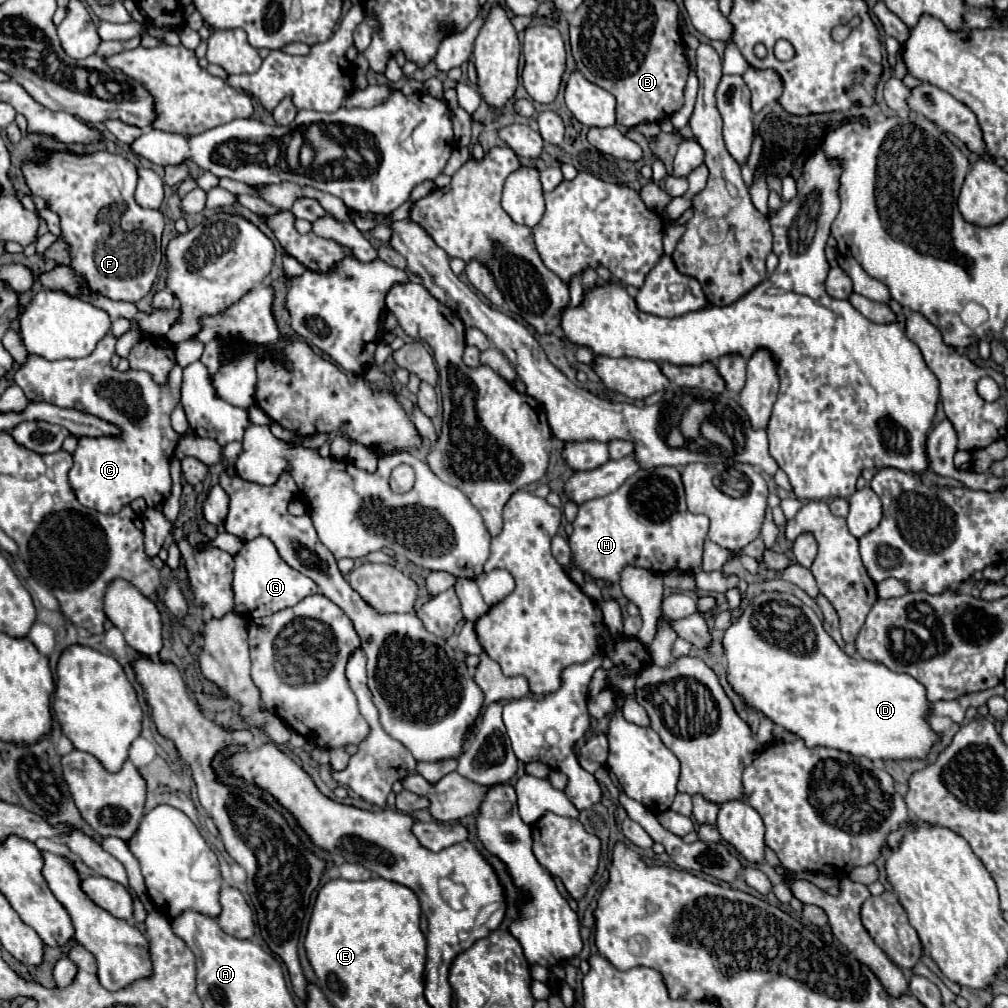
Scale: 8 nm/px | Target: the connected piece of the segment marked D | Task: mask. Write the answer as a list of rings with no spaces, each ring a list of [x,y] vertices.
[[[760,593],[758,597],[754,597],[752,601],[744,601],[742,603],[742,617],[734,619],[732,625],[726,629],[724,635],[724,653],[728,659],[728,681],[734,687],[736,693],[742,695],[742,699],[752,707],[762,711],[766,717],[770,717],[776,725],[796,733],[800,739],[804,739],[804,743],[808,747],[832,747],[850,755],[858,755],[858,757],[868,757],[870,761],[902,761],[902,759],[926,759],[932,745],[936,745],[940,741],[940,735],[936,731],[932,731],[930,723],[928,723],[928,715],[932,713],[930,701],[926,699],[926,689],[908,673],[894,673],[890,671],[886,665],[882,663],[874,663],[874,661],[866,661],[866,659],[854,659],[850,655],[846,655],[836,643],[834,639],[824,631],[822,621],[818,619],[818,615],[806,607],[800,599],[796,599],[794,595],[788,593]]]

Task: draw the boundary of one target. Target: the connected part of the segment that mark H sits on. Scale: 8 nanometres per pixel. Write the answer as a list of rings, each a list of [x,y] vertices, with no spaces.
[[[652,467],[640,469],[630,475],[622,487],[610,495],[590,499],[580,505],[578,517],[574,519],[574,533],[568,537],[572,549],[572,563],[590,579],[618,583],[620,573],[626,565],[636,565],[656,575],[664,575],[668,571],[684,571],[690,573],[700,569],[702,565],[702,547],[708,533],[708,517],[694,515],[686,507],[682,477],[676,467]]]

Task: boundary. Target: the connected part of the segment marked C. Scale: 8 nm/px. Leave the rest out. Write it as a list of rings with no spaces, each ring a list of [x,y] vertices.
[[[108,333],[98,343],[94,353],[88,357],[82,357],[82,359],[46,361],[38,355],[28,355],[26,365],[22,365],[14,373],[14,381],[26,393],[28,401],[46,401],[46,403],[52,403],[58,407],[78,409],[82,413],[90,413],[94,417],[110,421],[118,429],[122,429],[120,435],[116,435],[116,437],[78,437],[78,447],[74,451],[74,467],[70,473],[72,489],[84,507],[96,509],[106,515],[118,513],[122,507],[132,503],[138,497],[146,499],[148,507],[162,505],[162,501],[170,497],[170,487],[172,487],[170,459],[174,455],[178,441],[182,439],[182,435],[178,435],[170,425],[170,415],[172,415],[174,407],[178,405],[178,389],[180,389],[180,377],[182,377],[180,365],[174,365],[170,369],[170,375],[168,375],[166,383],[162,383],[162,385],[154,383],[152,375],[146,371],[128,369],[126,373],[120,373],[110,363],[110,357],[115,353],[116,342],[117,339],[112,333]]]

